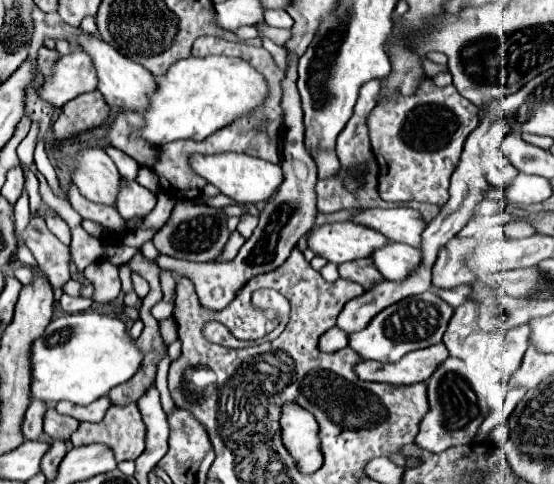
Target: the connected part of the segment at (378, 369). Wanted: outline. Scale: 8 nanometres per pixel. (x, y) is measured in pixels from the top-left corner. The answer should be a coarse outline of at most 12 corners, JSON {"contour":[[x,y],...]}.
{"contour":[[439,342],[395,364],[361,360],[361,380],[413,384],[431,378],[449,356]]}

